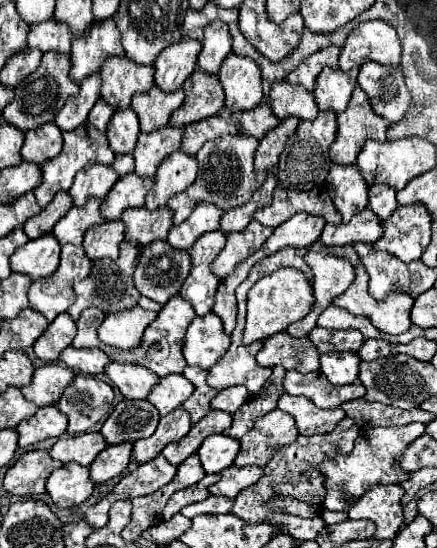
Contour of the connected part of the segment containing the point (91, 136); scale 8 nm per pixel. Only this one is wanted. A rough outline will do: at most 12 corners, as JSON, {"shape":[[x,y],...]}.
{"shape":[[95,127],[63,133],[63,149],[33,191],[45,207],[87,165],[115,155]]}

